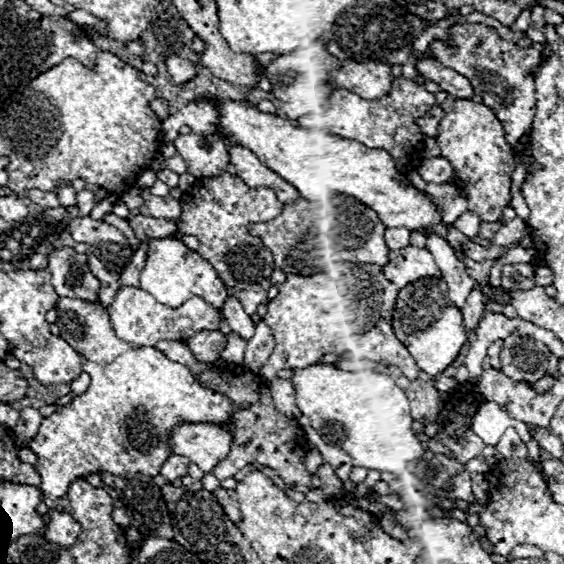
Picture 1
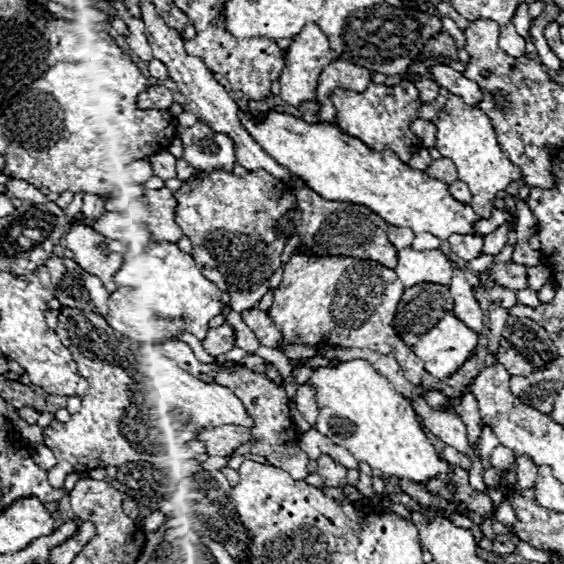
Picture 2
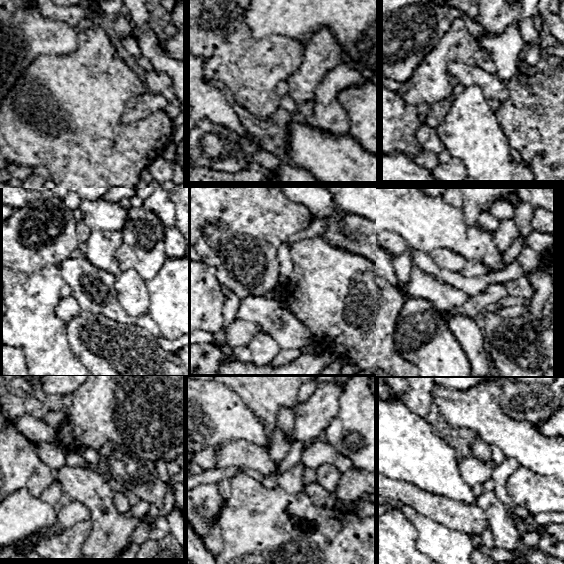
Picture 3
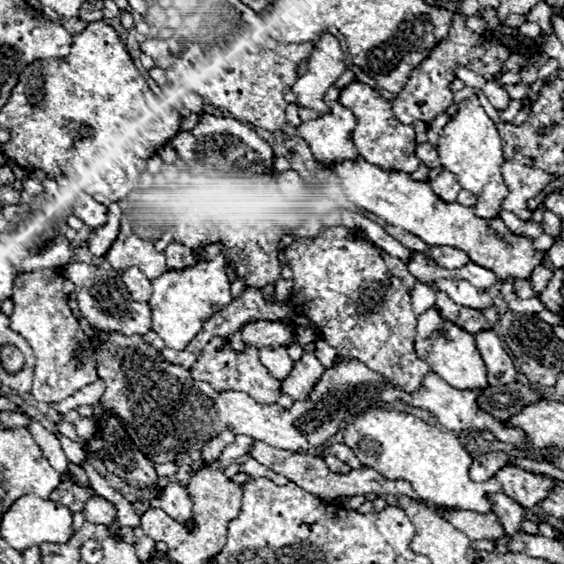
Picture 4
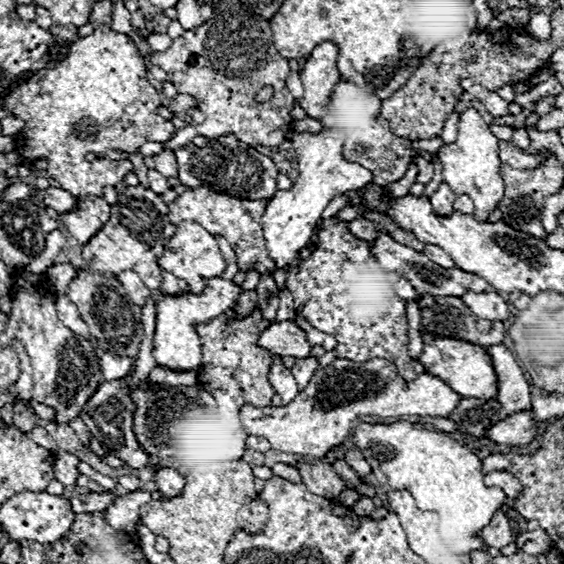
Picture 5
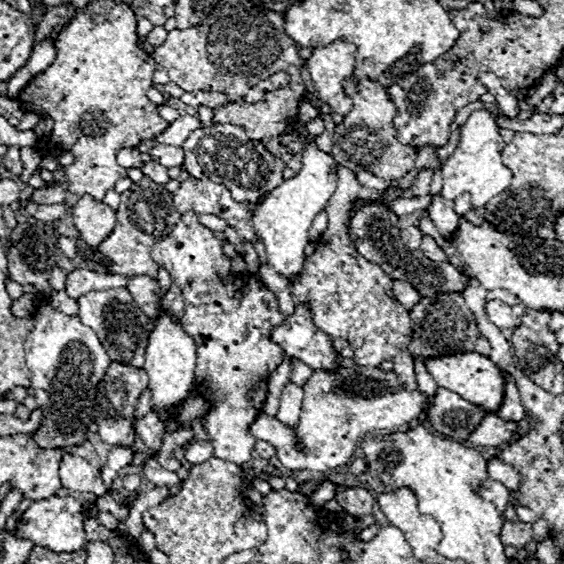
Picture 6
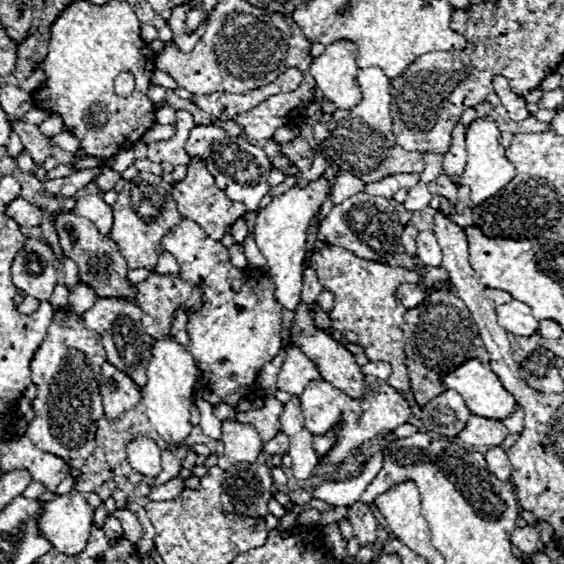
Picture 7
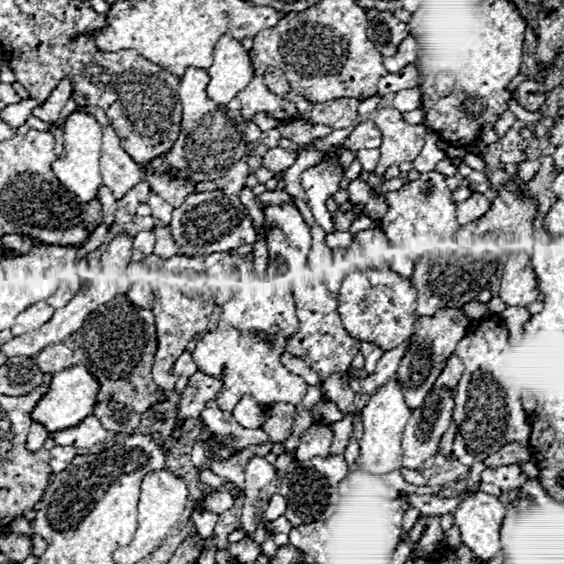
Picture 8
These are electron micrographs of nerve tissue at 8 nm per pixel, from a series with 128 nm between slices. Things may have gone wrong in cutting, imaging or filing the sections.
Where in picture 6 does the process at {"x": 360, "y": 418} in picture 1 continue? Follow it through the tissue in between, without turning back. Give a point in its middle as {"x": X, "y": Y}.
{"x": 452, "y": 485}

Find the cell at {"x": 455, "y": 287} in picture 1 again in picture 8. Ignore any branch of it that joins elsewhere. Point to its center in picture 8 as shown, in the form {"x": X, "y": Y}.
{"x": 37, "y": 434}

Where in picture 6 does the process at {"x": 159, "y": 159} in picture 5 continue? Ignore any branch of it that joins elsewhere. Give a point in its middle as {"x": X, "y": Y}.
{"x": 168, "y": 156}

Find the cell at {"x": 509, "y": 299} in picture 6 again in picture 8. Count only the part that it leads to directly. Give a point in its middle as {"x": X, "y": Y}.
{"x": 63, "y": 296}

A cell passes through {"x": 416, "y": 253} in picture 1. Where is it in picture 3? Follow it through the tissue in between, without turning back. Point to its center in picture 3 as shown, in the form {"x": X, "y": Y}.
{"x": 423, "y": 286}

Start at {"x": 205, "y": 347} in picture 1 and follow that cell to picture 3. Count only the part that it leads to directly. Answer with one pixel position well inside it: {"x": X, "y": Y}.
{"x": 241, "y": 332}

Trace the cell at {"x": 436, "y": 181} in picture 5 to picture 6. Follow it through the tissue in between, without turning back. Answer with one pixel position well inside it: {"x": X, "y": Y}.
{"x": 402, "y": 206}

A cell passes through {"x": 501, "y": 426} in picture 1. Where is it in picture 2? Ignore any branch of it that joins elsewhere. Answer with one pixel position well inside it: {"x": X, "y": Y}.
{"x": 488, "y": 444}

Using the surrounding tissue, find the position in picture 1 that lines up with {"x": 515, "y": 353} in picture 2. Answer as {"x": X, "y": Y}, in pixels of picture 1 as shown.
{"x": 514, "y": 356}

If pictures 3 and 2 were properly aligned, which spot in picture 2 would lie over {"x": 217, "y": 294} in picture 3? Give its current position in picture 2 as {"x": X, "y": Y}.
{"x": 212, "y": 300}

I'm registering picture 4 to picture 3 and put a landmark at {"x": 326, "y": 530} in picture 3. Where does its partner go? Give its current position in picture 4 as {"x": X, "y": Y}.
{"x": 331, "y": 526}

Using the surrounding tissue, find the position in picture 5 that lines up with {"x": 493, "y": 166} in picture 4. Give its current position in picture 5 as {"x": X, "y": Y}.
{"x": 487, "y": 171}

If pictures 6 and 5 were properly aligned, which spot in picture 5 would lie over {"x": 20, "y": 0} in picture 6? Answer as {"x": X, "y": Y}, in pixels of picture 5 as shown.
{"x": 23, "y": 12}

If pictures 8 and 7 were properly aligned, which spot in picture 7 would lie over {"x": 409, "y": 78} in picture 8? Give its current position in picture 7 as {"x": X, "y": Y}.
{"x": 160, "y": 78}

